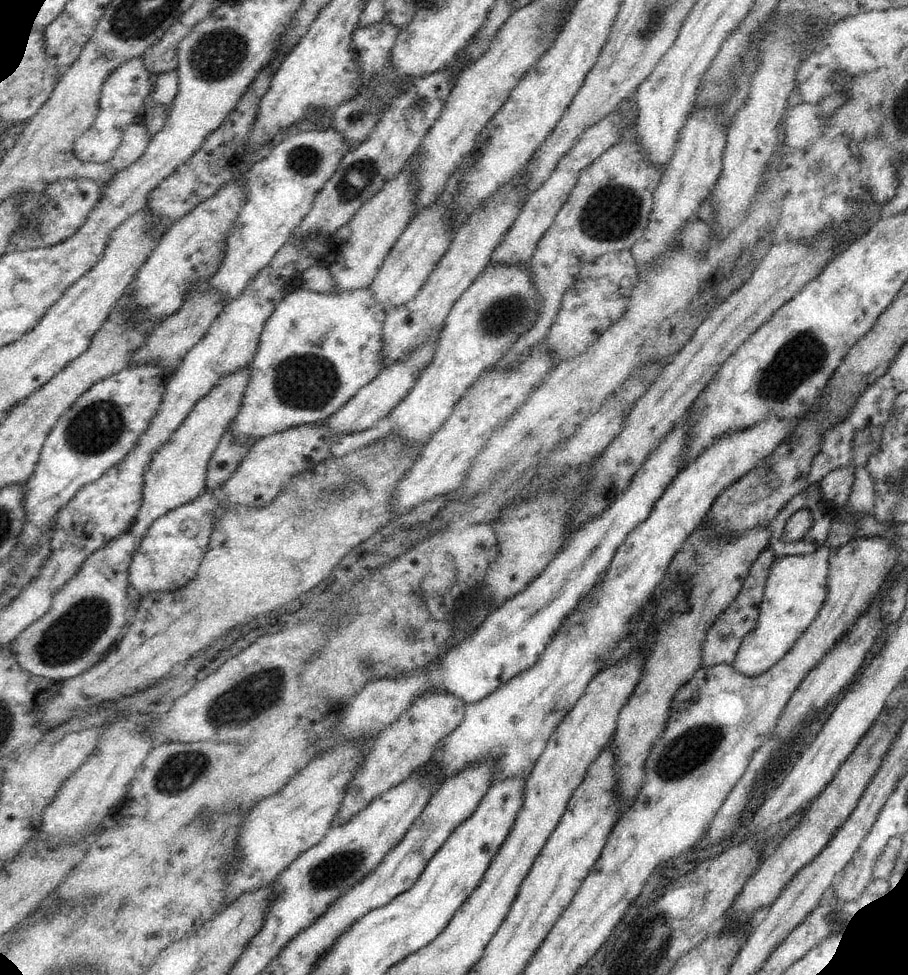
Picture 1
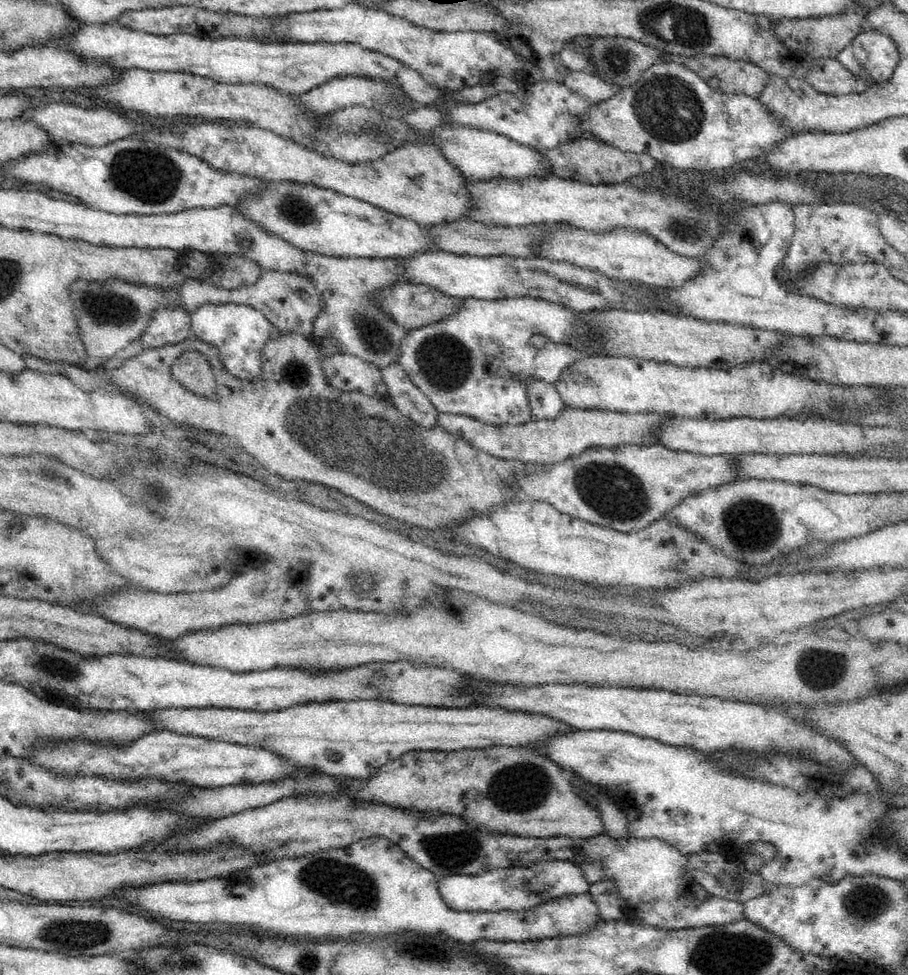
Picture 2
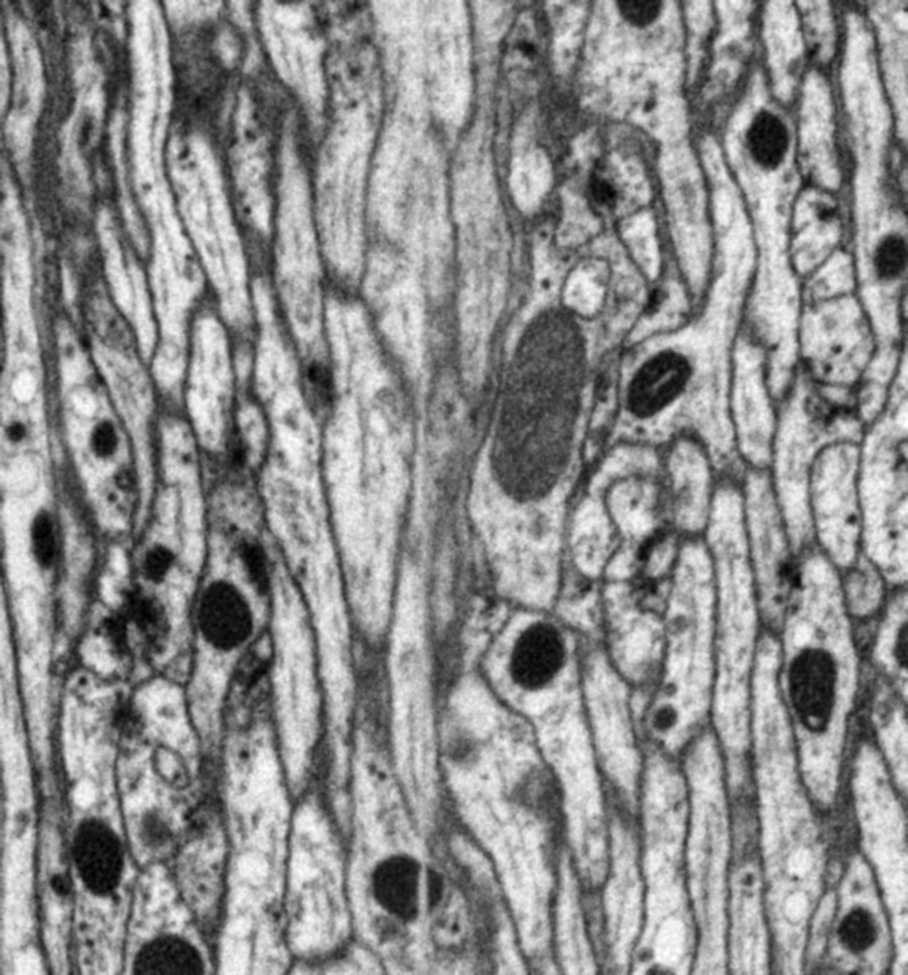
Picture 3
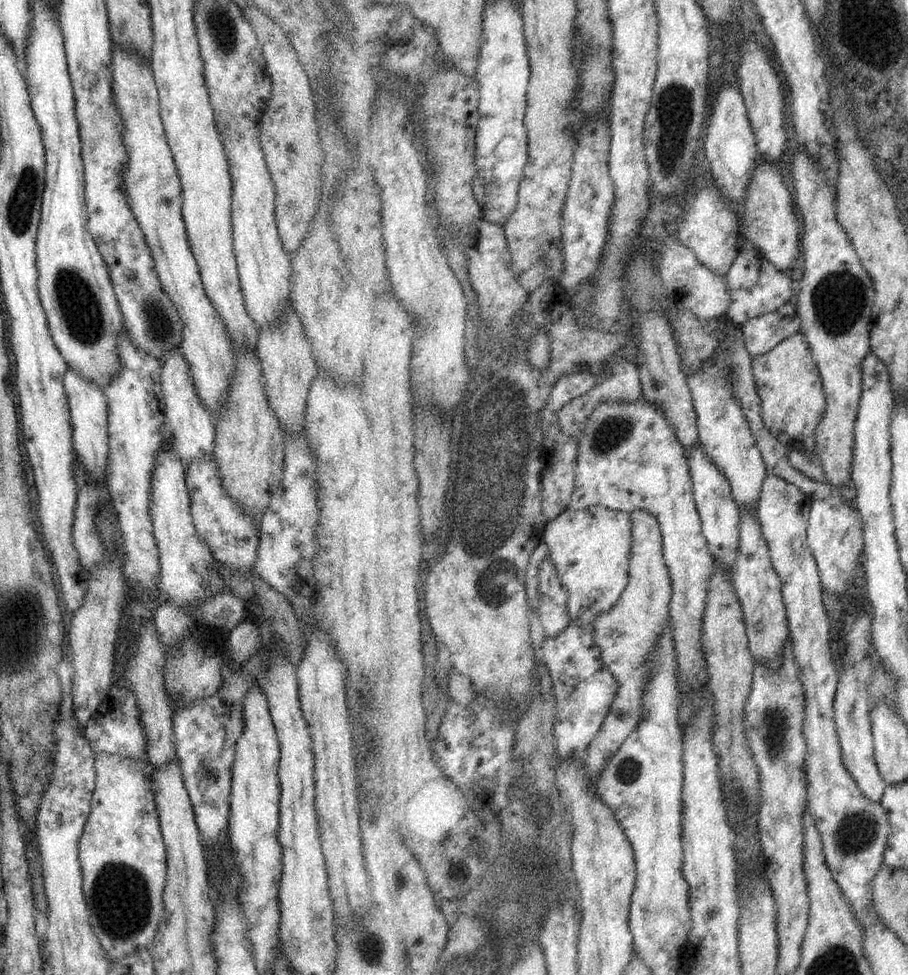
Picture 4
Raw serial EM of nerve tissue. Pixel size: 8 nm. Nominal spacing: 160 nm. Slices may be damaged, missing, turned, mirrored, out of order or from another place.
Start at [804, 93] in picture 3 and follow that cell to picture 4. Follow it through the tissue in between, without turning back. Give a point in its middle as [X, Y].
[769, 224]

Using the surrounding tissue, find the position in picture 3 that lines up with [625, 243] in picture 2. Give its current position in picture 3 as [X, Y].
[783, 621]

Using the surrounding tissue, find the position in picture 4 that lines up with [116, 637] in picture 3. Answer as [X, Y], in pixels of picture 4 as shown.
[78, 709]

